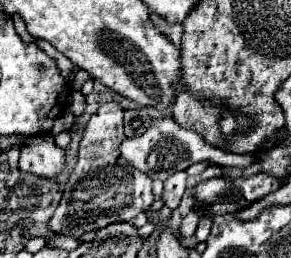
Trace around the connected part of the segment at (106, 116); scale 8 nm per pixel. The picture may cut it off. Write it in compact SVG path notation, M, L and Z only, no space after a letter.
M109 101L91 115L79 145L79 161L71 177L67 179L61 203L49 221L51 231L59 235L79 237L115 221L131 221L141 211L149 211L149 207L153 205L153 181L149 179L149 175L133 169L119 155L119 145L125 139L123 113L125 111L119 103Z

